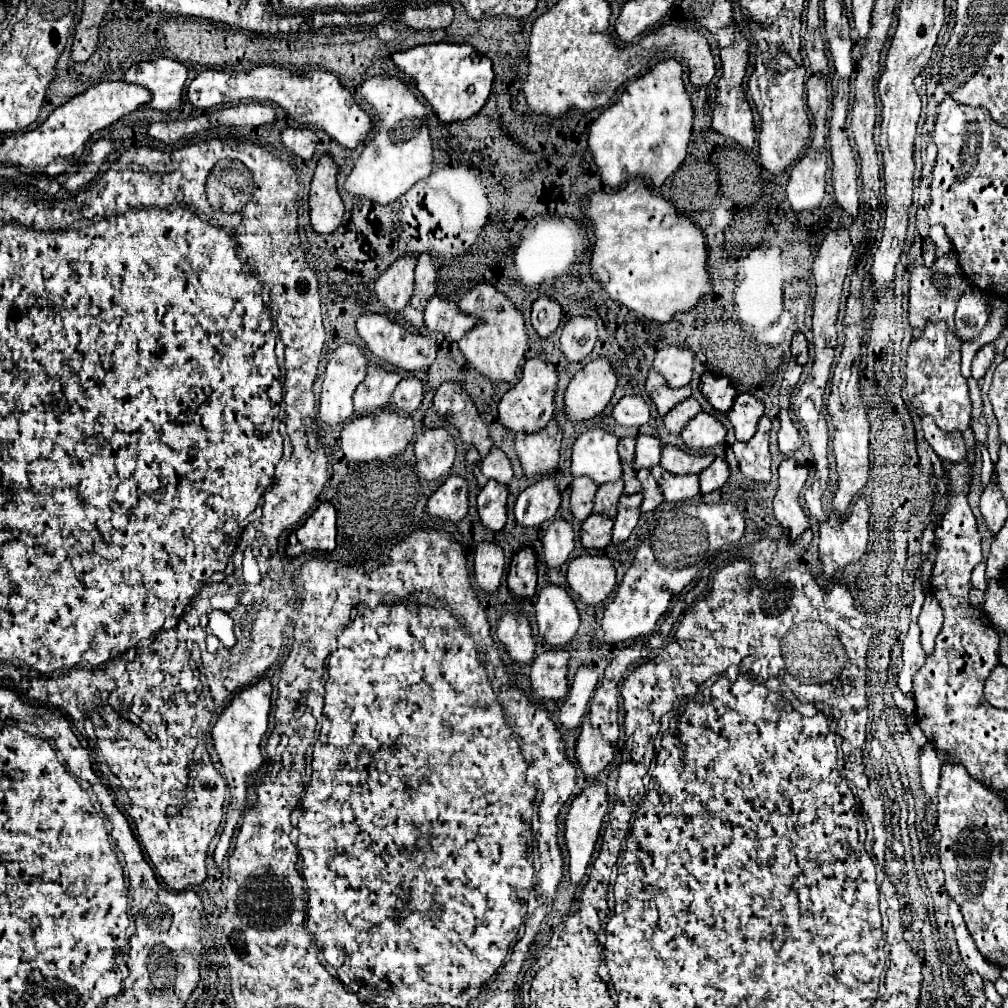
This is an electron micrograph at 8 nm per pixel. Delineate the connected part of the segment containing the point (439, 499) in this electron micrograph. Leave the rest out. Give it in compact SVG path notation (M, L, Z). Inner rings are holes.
M452 474L444 480L444 484L430 496L428 500L430 516L458 522L468 512L468 482Z

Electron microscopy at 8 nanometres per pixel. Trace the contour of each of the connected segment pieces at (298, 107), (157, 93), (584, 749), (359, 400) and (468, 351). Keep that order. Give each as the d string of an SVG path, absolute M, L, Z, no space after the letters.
M258 66L250 72L204 70L192 80L188 88L188 98L196 108L212 108L218 104L234 102L272 102L284 108L288 116L294 118L300 126L318 126L338 144L352 150L372 132L370 114L356 104L354 96L338 80L338 76L324 70L314 70L310 76L294 76L288 70L274 66Z
M172 58L142 62L140 66L132 66L124 74L126 82L140 84L152 92L152 100L148 102L148 106L156 110L180 108L186 78L188 78L188 68Z
M588 716L582 720L582 732L576 742L576 758L586 778L596 778L598 772L602 772L614 758L614 744L600 732L592 730Z
M370 364L366 380L358 386L354 394L356 412L372 412L378 408L386 408L400 380L402 376L398 372L390 372L376 364Z
M480 282L470 292L466 292L460 300L460 310L484 320L484 324L474 326L458 342L468 362L492 382L512 382L516 378L518 362L524 358L524 350L528 346L528 334L524 328L522 312L490 282Z

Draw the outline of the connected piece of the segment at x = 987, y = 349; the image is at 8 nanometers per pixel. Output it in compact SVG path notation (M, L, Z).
M988 344L982 350L978 350L978 354L974 356L974 362L972 362L972 378L976 378L976 380L984 378L986 370L994 362L994 358L996 358L996 346Z

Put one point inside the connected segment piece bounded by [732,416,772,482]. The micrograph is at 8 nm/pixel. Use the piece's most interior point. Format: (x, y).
(753, 456)

